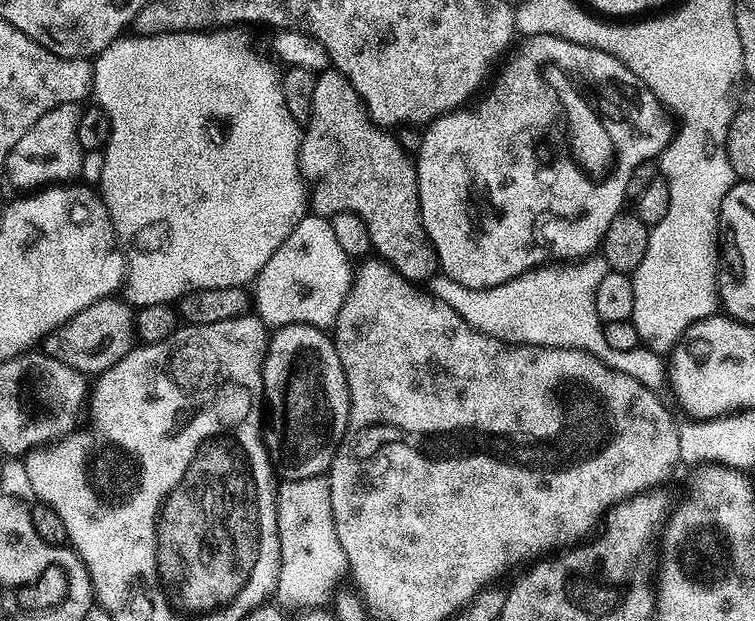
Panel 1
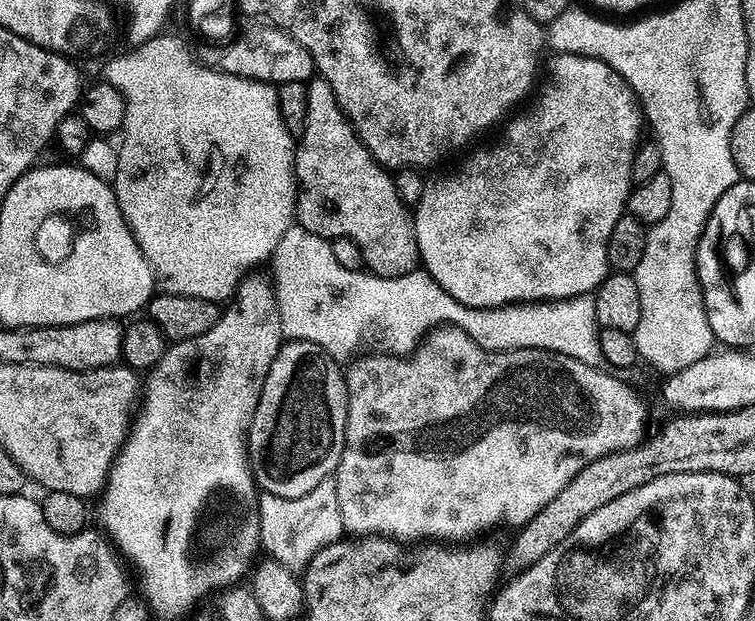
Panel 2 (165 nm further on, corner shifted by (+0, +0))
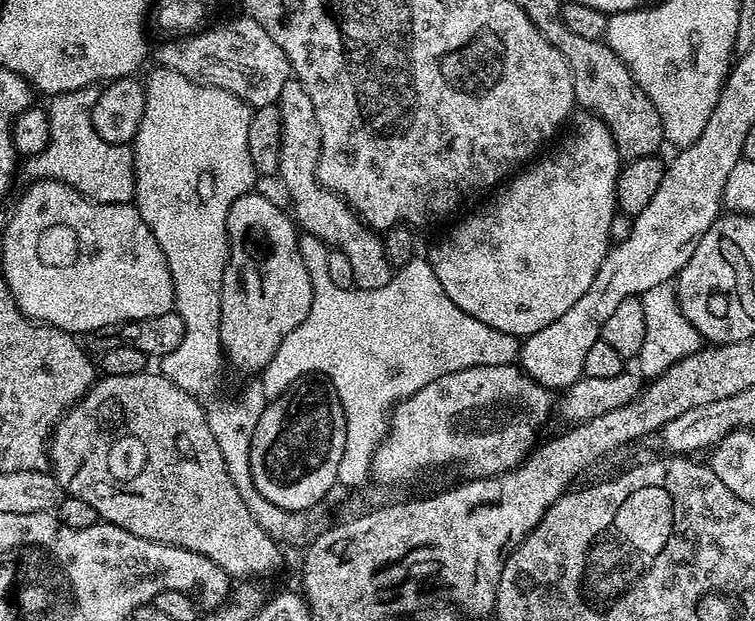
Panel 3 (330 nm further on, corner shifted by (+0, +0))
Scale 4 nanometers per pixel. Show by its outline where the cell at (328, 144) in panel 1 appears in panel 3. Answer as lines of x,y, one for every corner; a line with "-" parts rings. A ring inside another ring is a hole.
290,78
286,86
282,86
278,107
284,123
278,180
284,183
284,188
292,199
290,212
297,225
305,233
319,238
329,249
346,254
350,267
354,269
357,288
378,290
378,286
386,286
394,269
390,264
390,258
386,256
383,235
376,229
369,228
337,192
321,186
316,176
320,157
320,131
318,118
314,114
314,102
310,102
310,94
306,94
306,90
297,80

